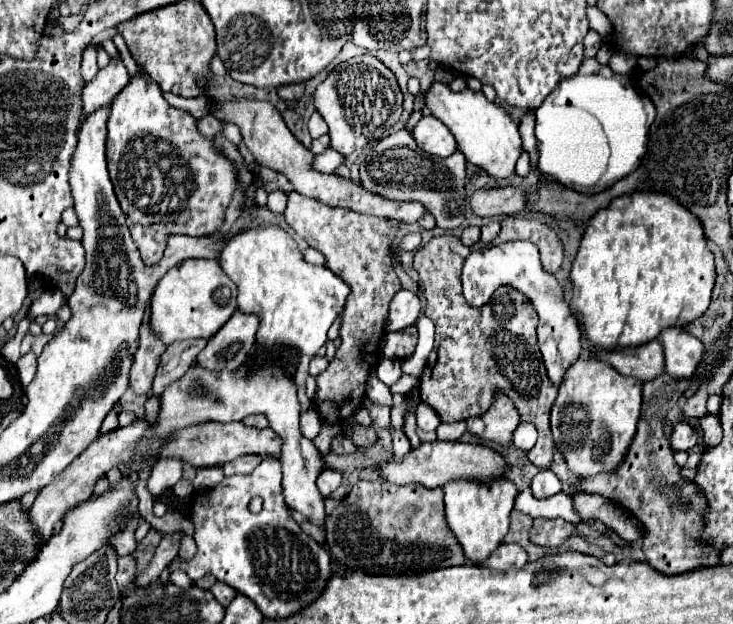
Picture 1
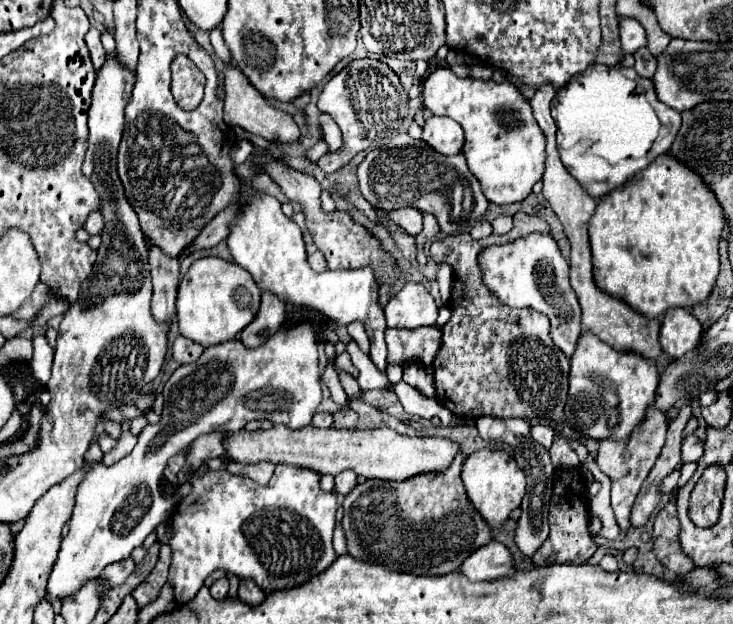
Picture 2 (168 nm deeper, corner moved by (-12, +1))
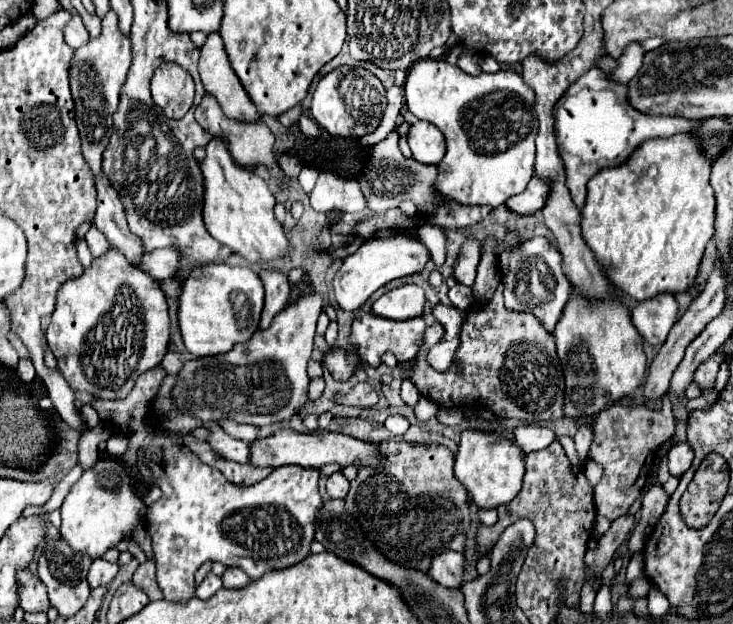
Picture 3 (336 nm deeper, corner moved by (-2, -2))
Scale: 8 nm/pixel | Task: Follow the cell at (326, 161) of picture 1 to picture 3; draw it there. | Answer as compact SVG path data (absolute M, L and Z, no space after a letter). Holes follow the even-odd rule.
M168 247L168 249L156 249L150 253L144 253L140 257L140 267L158 281L168 279L180 267L178 251L174 251L174 247Z

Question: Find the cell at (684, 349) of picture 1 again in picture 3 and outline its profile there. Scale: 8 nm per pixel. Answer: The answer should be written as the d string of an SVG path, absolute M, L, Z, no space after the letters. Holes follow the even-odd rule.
M660 293L652 299L636 303L632 309L632 323L650 345L662 345L676 321L678 303L672 293Z

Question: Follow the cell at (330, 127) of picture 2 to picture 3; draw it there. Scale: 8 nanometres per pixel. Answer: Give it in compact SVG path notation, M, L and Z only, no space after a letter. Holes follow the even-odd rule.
M306 113L300 117L300 131L302 131L304 137L310 139L310 141L316 141L316 139L320 137L320 127L318 127L318 123L316 123L310 115L306 115Z

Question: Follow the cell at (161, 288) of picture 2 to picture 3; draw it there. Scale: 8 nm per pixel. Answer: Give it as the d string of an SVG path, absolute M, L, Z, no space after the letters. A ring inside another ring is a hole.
M104 173L96 175L94 181L98 193L98 209L94 215L94 225L106 235L106 239L114 249L120 249L126 255L126 259L138 259L138 255L144 253L142 243L138 243L138 239L130 235L122 201L116 189L110 185Z

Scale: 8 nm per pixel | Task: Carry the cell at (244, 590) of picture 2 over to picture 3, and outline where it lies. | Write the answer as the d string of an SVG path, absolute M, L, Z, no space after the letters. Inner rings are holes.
M226 567L224 575L222 575L222 583L226 587L234 587L234 589L240 589L242 585L248 585L248 575L240 569L240 567Z

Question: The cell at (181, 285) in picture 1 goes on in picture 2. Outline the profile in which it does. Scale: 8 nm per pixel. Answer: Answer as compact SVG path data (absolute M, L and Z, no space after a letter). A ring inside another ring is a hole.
M216 256L198 258L188 268L178 288L176 312L180 336L196 340L206 348L234 340L236 334L254 320L258 306L260 290L256 288L252 276L244 268Z

